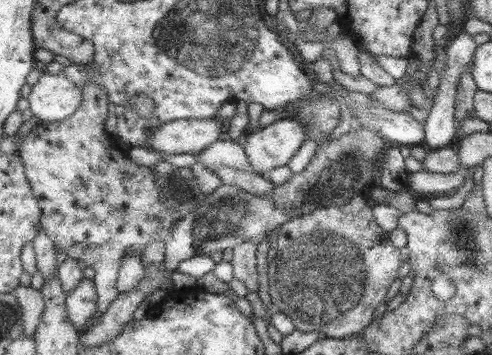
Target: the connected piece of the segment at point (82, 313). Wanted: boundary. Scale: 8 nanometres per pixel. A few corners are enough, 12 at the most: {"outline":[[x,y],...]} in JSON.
{"outline":[[82,278],[67,296],[76,331],[96,314],[94,281]]}

